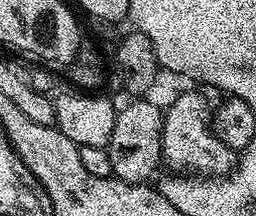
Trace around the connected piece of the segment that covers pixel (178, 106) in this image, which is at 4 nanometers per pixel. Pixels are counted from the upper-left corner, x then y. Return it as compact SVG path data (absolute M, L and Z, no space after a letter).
M195 93L181 94L166 108L163 118L162 151L163 160L170 170L177 173L218 177L227 174L237 162L236 152L221 142L211 126L211 107Z

